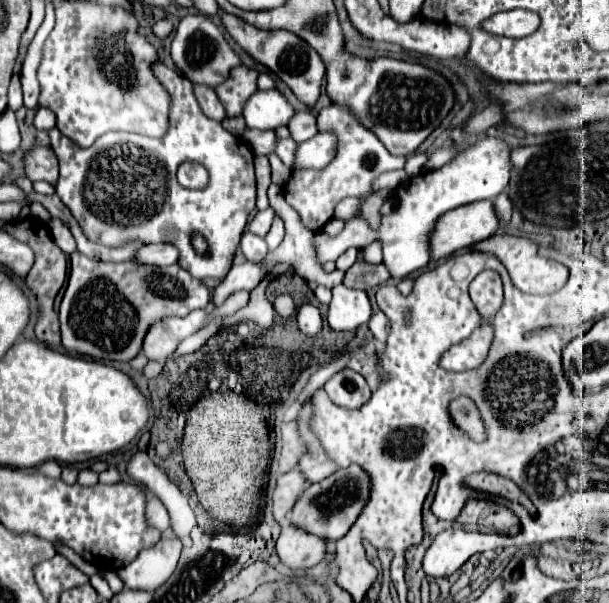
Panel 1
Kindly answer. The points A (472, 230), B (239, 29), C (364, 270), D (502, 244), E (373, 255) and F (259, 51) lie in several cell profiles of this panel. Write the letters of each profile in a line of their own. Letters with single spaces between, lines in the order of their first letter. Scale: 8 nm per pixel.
A
B F
C
D
E

